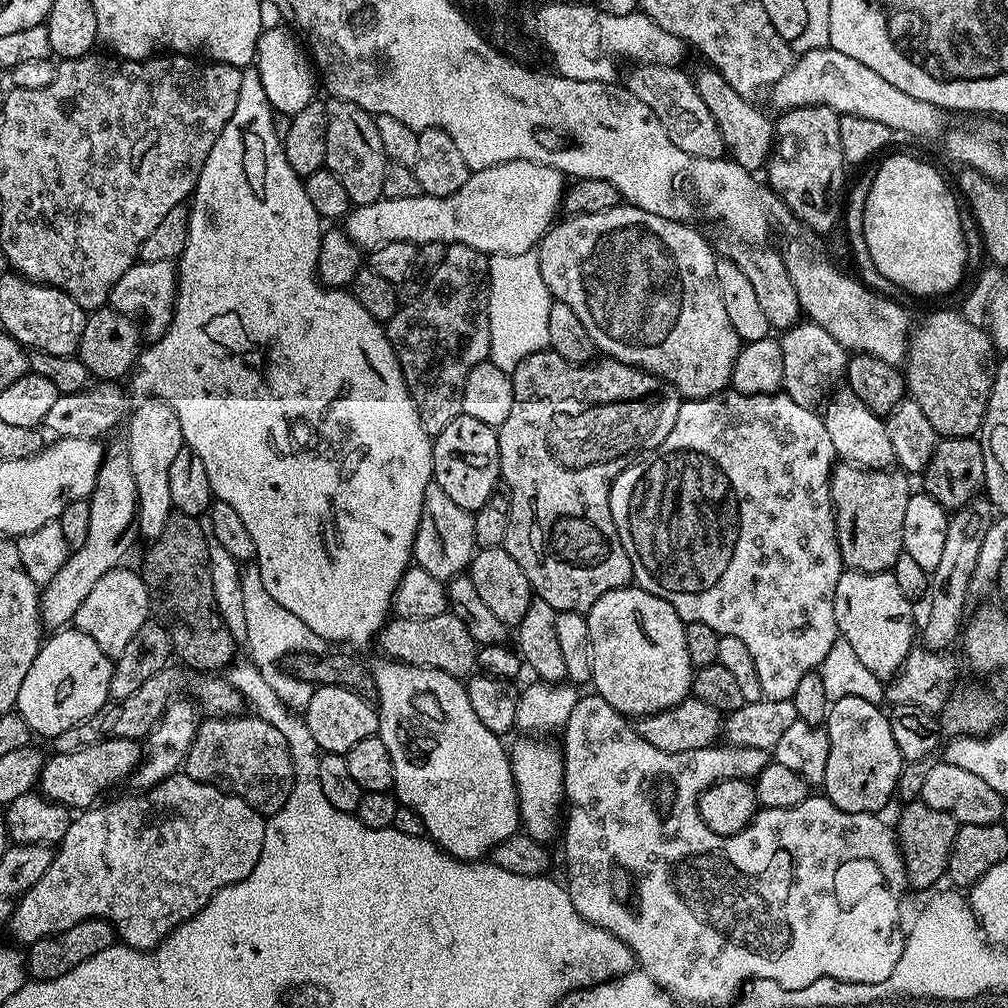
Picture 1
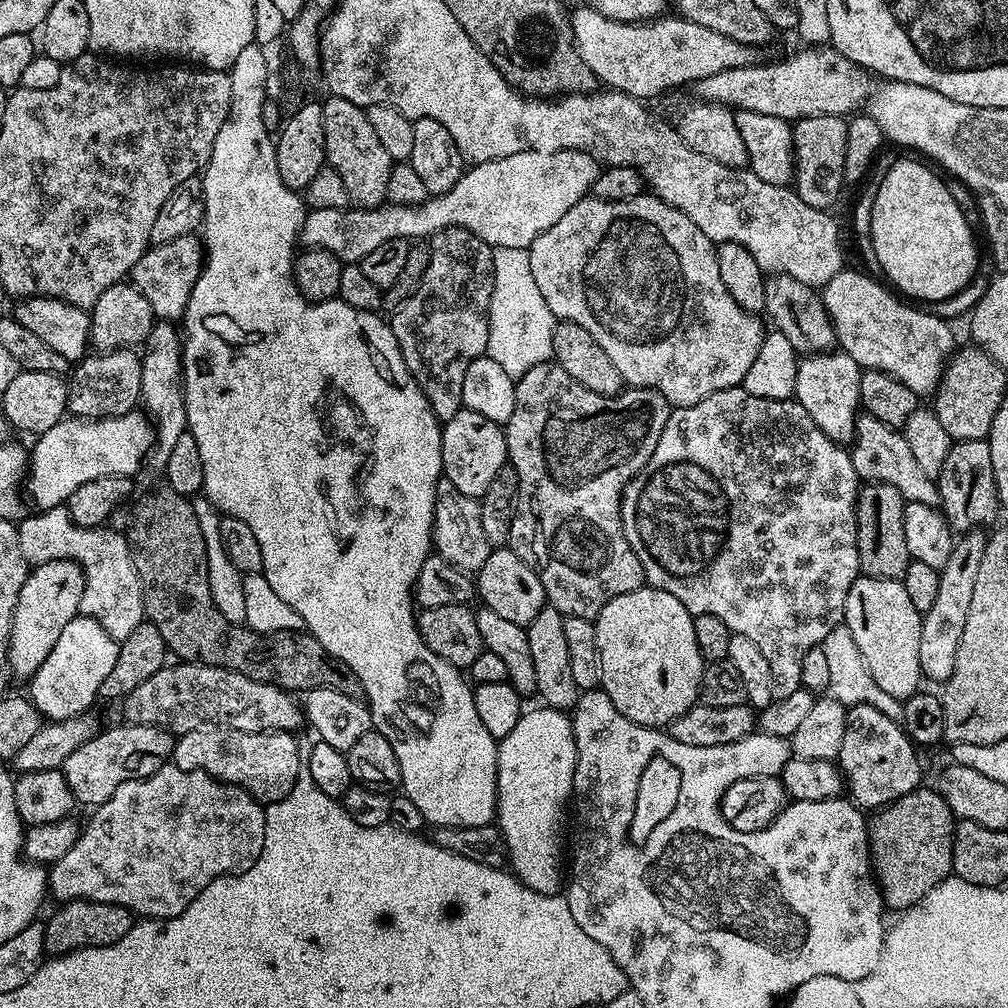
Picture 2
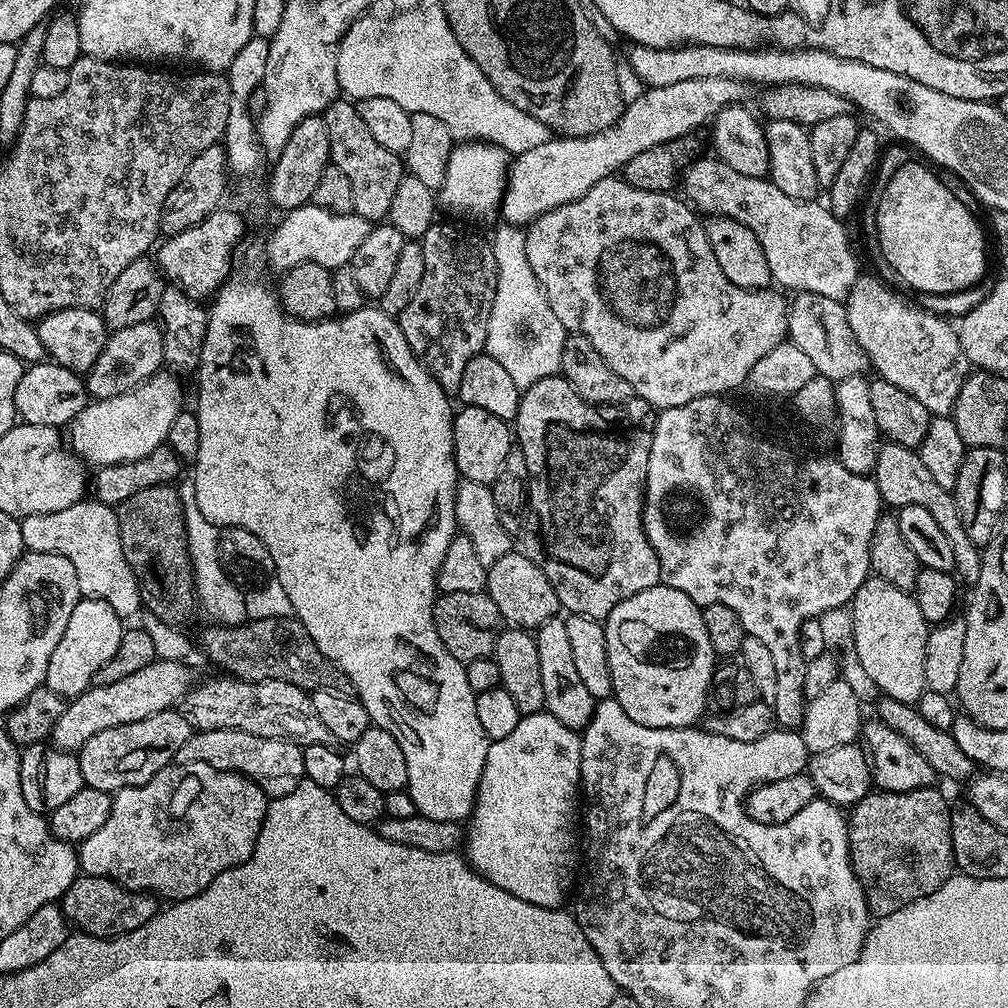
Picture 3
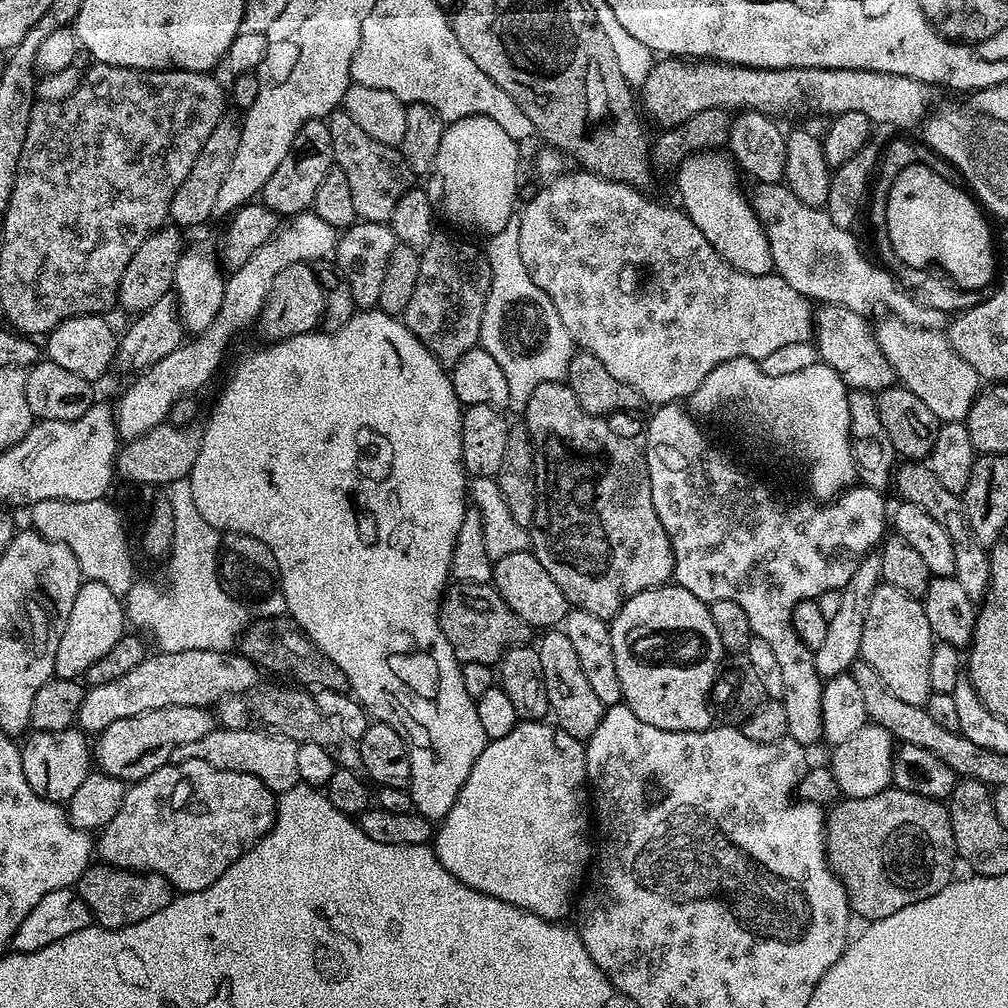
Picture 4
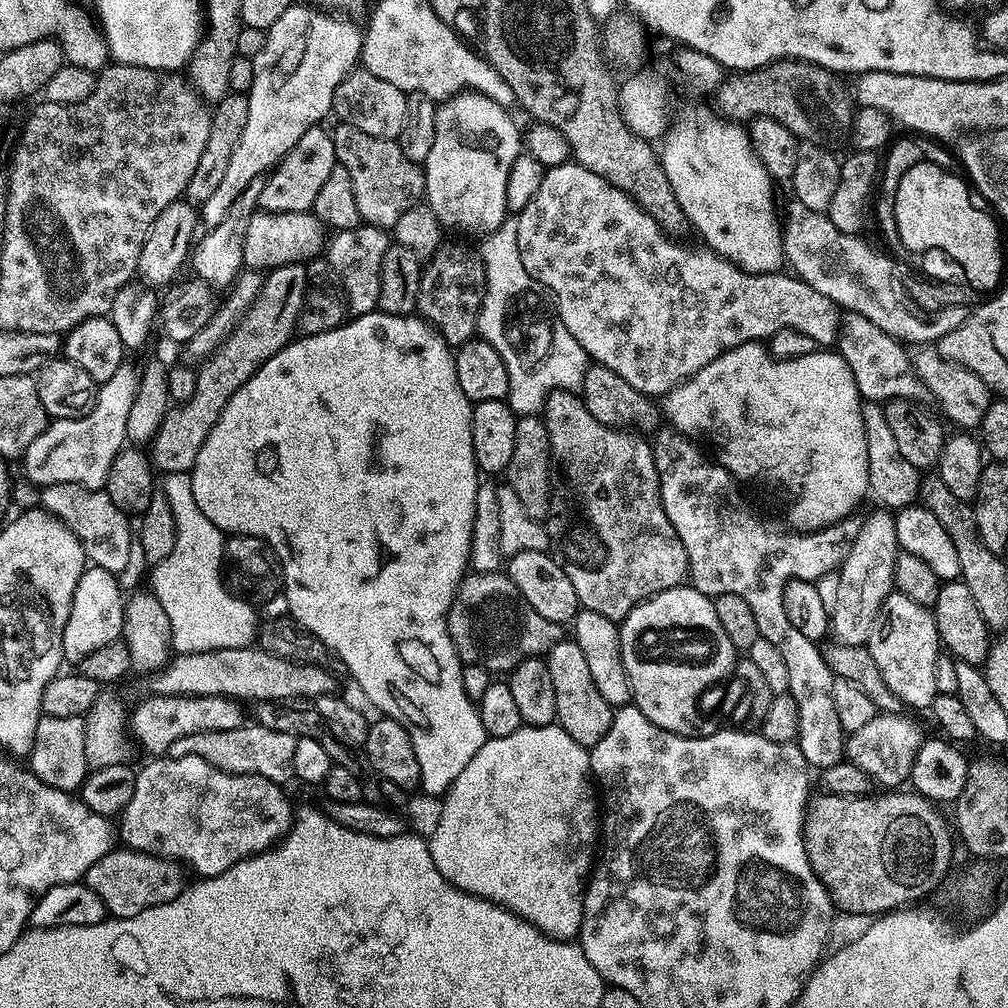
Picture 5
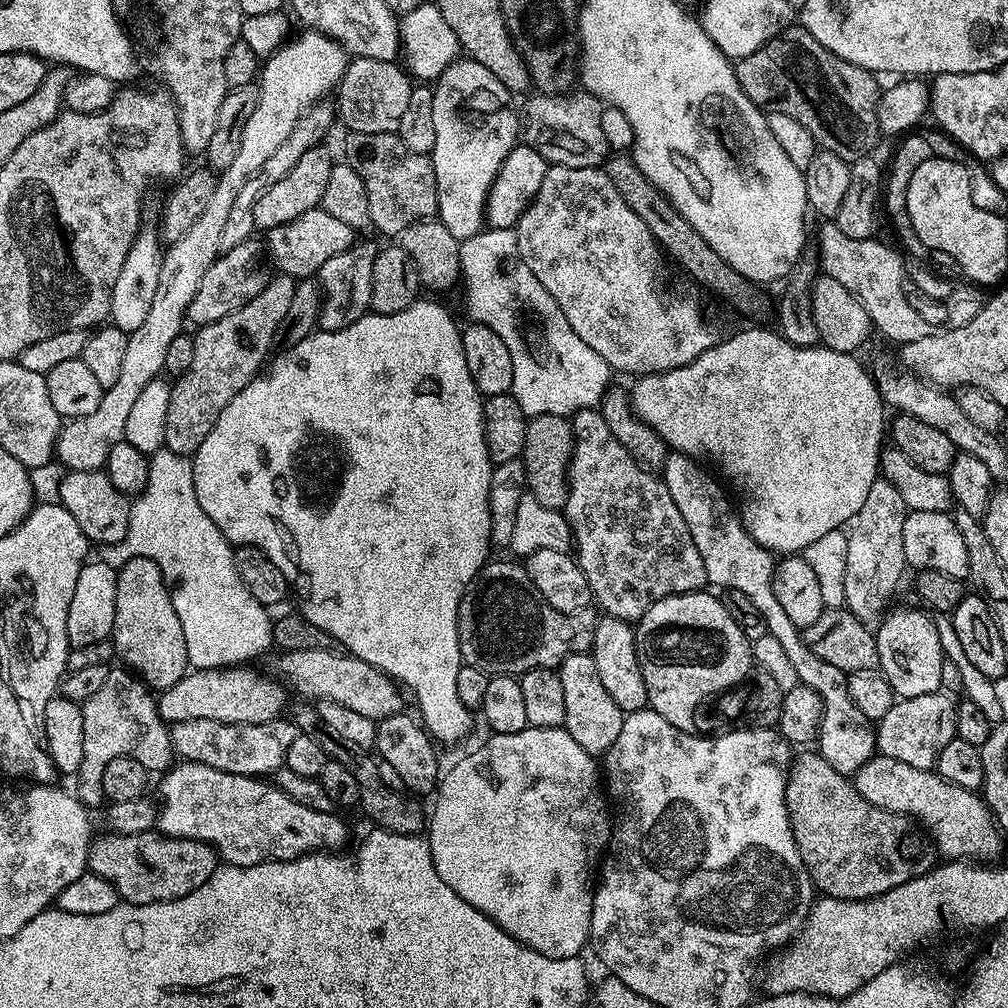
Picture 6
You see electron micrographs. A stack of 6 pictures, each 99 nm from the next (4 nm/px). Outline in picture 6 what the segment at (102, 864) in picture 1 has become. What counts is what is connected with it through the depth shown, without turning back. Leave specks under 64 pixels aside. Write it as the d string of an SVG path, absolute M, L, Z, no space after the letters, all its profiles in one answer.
M180 762L168 768L159 777L160 796L158 804L158 828L163 835L182 838L183 840L201 840L216 849L217 857L225 865L234 868L253 868L271 860L296 860L309 852L343 849L348 840L348 828L333 812L310 810L294 802L276 787L275 783L257 778L243 771L223 772L214 770L205 764Z

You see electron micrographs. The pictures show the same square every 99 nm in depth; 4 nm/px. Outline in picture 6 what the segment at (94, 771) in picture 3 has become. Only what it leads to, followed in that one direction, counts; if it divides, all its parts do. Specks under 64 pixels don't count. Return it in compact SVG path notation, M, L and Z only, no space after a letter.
M243 667L202 668L192 670L174 686L161 691L158 705L161 718L169 725L200 718L223 724L265 724L281 719L286 689L279 680L244 672Z

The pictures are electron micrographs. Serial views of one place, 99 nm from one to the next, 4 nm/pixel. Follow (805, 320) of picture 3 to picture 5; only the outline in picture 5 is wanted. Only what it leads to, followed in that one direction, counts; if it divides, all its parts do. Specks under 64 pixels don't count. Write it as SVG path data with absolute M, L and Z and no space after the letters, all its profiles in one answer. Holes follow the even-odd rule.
M845 311L840 321L840 356L850 366L854 382L861 397L868 402L887 402L890 400L914 400L924 402L929 399L928 388L920 381L914 367L913 357L908 357L909 349L895 340L886 330L874 326L870 318L857 312ZM908 351L908 352L907 352Z

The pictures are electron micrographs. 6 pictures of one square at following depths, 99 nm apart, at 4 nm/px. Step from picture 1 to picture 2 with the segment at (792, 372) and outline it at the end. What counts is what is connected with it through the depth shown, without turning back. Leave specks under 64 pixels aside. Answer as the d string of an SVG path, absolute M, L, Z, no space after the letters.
M839 350L808 354L800 360L796 379L795 400L814 418L818 430L844 446L856 435L856 417L860 406L861 367L854 358Z

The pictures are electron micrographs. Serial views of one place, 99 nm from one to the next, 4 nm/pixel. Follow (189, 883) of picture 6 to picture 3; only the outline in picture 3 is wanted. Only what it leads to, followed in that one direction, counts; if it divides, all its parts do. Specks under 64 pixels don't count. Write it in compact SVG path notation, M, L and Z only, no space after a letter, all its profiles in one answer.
M77 875L76 881L66 890L62 898L65 916L73 925L76 924L86 936L120 936L123 932L138 930L138 926L146 926L150 918L158 911L157 897L147 892L132 892L121 884L107 880L105 876Z

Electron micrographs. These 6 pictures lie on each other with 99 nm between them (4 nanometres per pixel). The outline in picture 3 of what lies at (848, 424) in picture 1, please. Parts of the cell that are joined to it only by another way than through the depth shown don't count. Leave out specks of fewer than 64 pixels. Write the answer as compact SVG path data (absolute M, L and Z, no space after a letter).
M881 443L880 450L876 453L874 479L880 491L881 501L885 505L893 504L893 509L899 510L905 504L917 504L930 510L930 514L936 519L938 526L942 526L942 530L946 530L946 534L950 538L950 546L954 550L954 562L956 563L955 575L961 581L975 582L982 570L981 549L974 542L970 542L966 530L962 527L962 518L958 514L955 495L949 489L938 486L936 479L931 476L930 470L926 470L919 451L897 444Z

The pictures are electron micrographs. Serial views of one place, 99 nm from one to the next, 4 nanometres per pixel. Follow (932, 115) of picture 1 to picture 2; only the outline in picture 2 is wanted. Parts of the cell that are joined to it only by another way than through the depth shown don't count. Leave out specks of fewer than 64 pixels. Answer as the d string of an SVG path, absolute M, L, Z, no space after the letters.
M804 46L801 49L801 52L778 64L757 62L710 74L710 78L702 78L694 85L694 92L706 104L718 104L741 112L770 114L789 122L811 116L851 117L859 109L856 107L865 103L870 91L865 73L831 46Z

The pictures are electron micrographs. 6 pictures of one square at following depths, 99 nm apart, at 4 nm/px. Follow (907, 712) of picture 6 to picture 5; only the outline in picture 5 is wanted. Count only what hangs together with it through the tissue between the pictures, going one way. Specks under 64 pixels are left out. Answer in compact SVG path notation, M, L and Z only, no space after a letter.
M878 714L862 730L851 733L846 740L846 756L851 764L871 776L873 781L885 784L885 789L896 790L912 775L914 758L924 745L926 733L905 714Z

